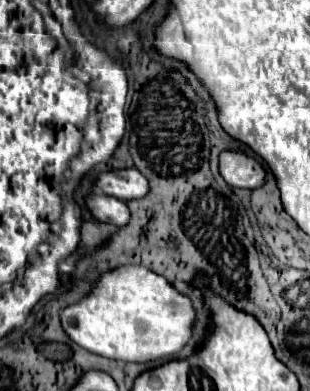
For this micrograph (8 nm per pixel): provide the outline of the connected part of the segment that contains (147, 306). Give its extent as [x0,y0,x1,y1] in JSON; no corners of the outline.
[59,264,195,362]

